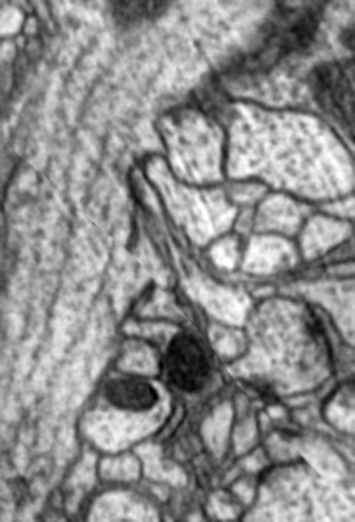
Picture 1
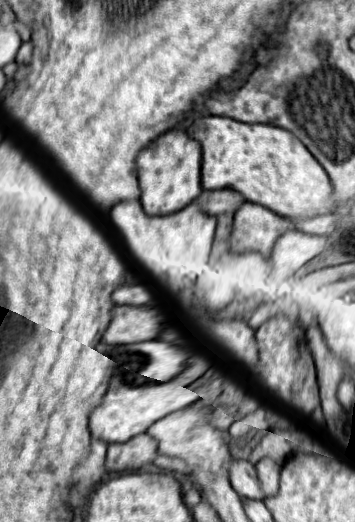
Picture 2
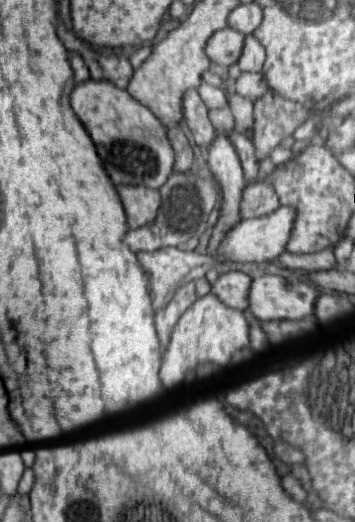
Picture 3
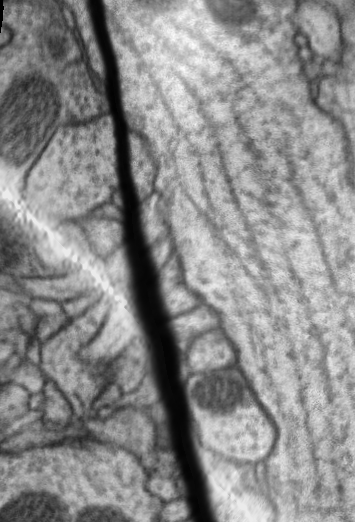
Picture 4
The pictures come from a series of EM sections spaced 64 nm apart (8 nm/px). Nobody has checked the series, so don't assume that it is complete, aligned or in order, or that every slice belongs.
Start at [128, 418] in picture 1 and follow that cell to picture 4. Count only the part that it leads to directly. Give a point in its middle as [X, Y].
[229, 422]

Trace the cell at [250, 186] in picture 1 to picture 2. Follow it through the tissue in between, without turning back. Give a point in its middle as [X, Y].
[217, 202]

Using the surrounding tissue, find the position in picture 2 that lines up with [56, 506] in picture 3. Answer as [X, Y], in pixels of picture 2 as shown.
[52, 5]

